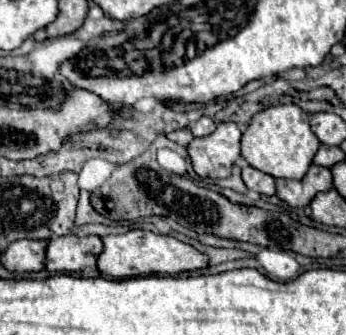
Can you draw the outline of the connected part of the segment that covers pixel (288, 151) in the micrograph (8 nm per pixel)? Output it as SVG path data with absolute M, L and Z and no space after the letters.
M275 105L267 107L251 117L251 123L241 137L241 157L255 169L285 179L303 179L307 173L315 151L319 149L319 139L309 127L309 115L297 105Z

